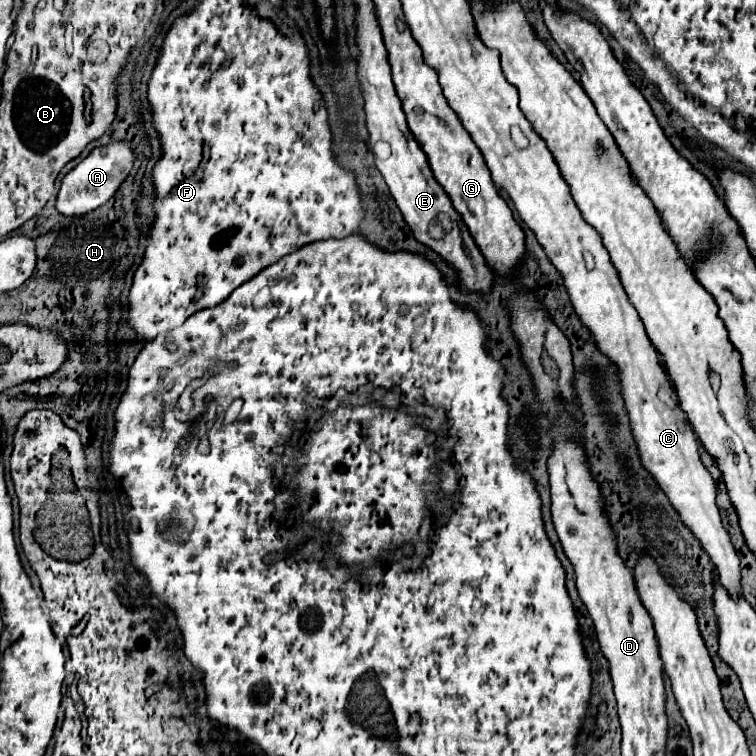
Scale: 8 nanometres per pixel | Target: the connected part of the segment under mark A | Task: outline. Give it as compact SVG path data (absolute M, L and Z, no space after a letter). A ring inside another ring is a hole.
M110 143L106 147L92 149L86 159L82 159L72 171L64 175L56 197L58 213L66 217L80 217L106 203L130 173L132 161L134 161L134 151L128 143Z

